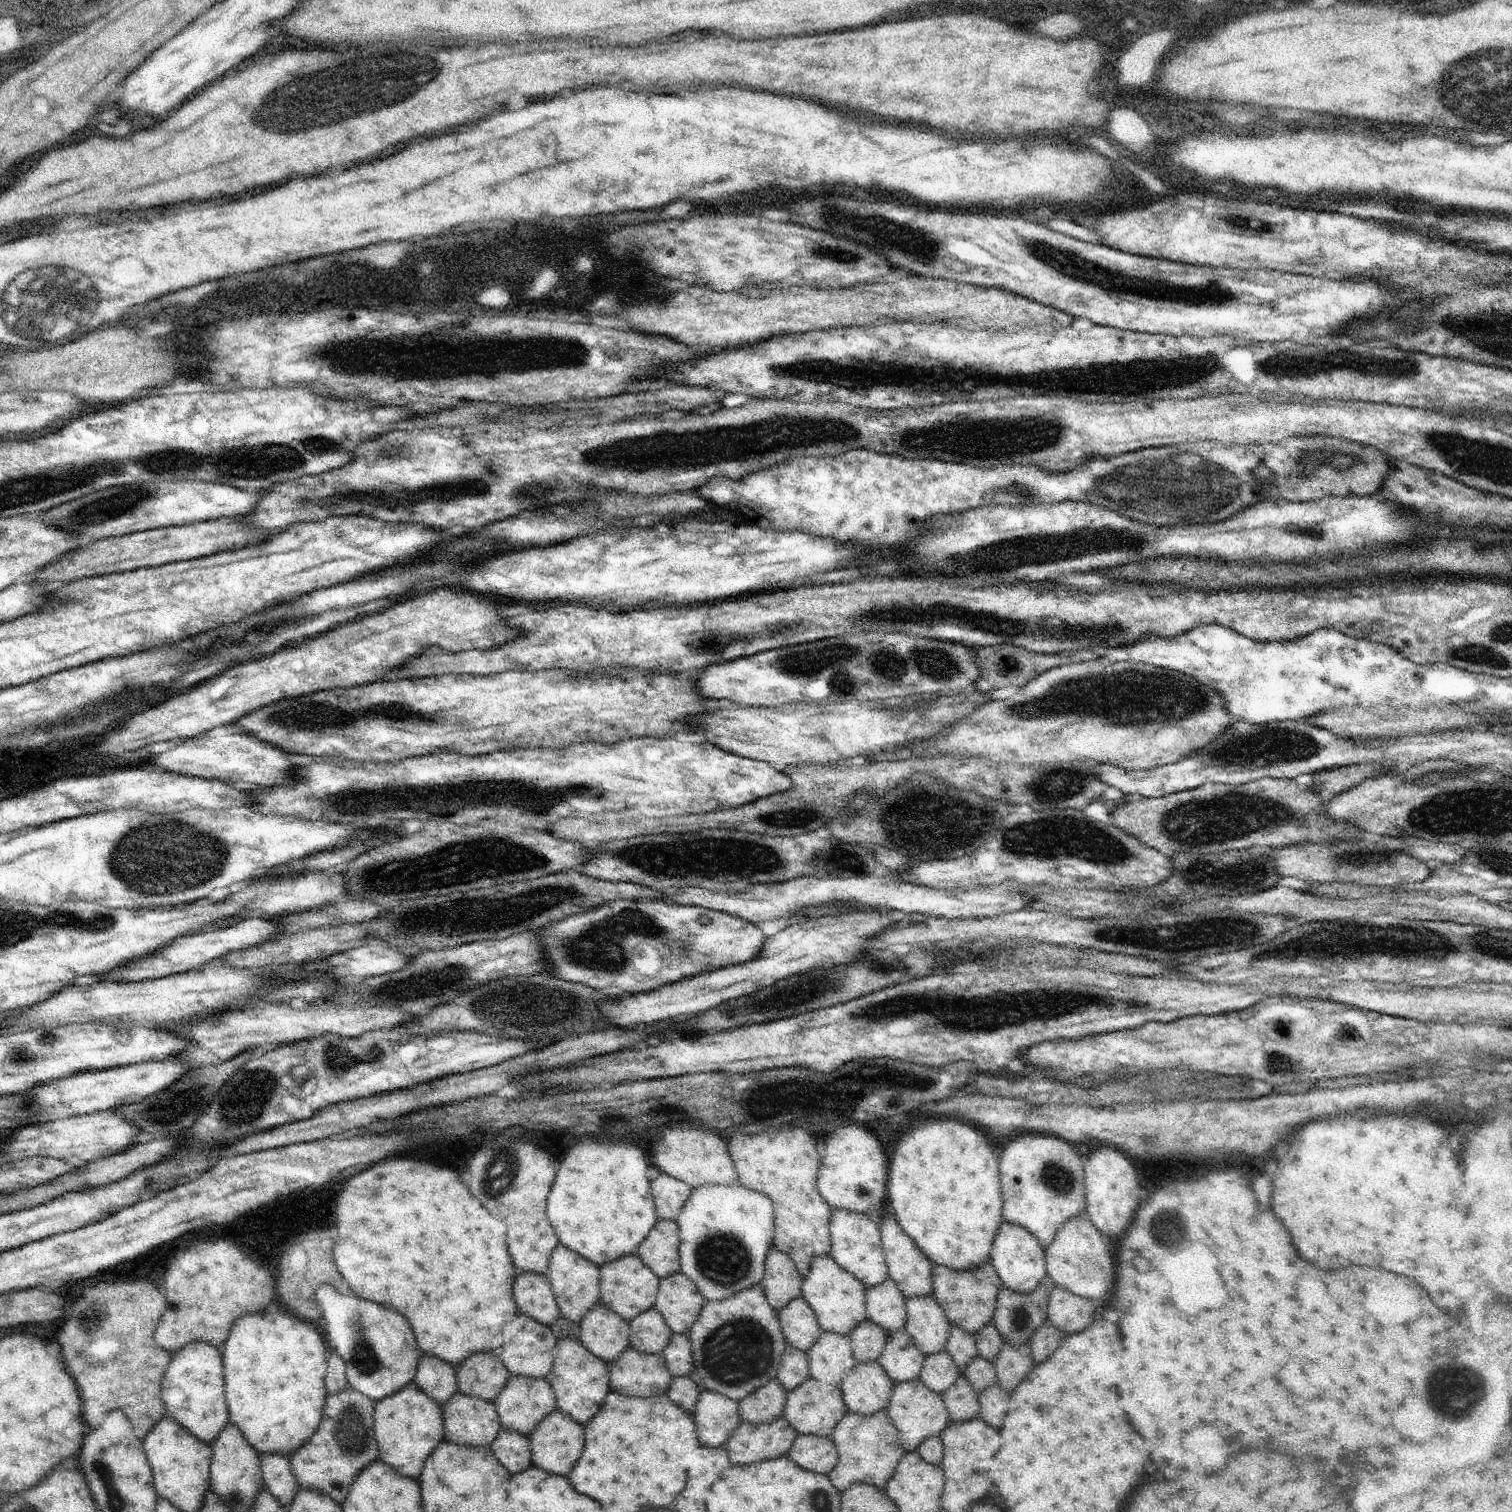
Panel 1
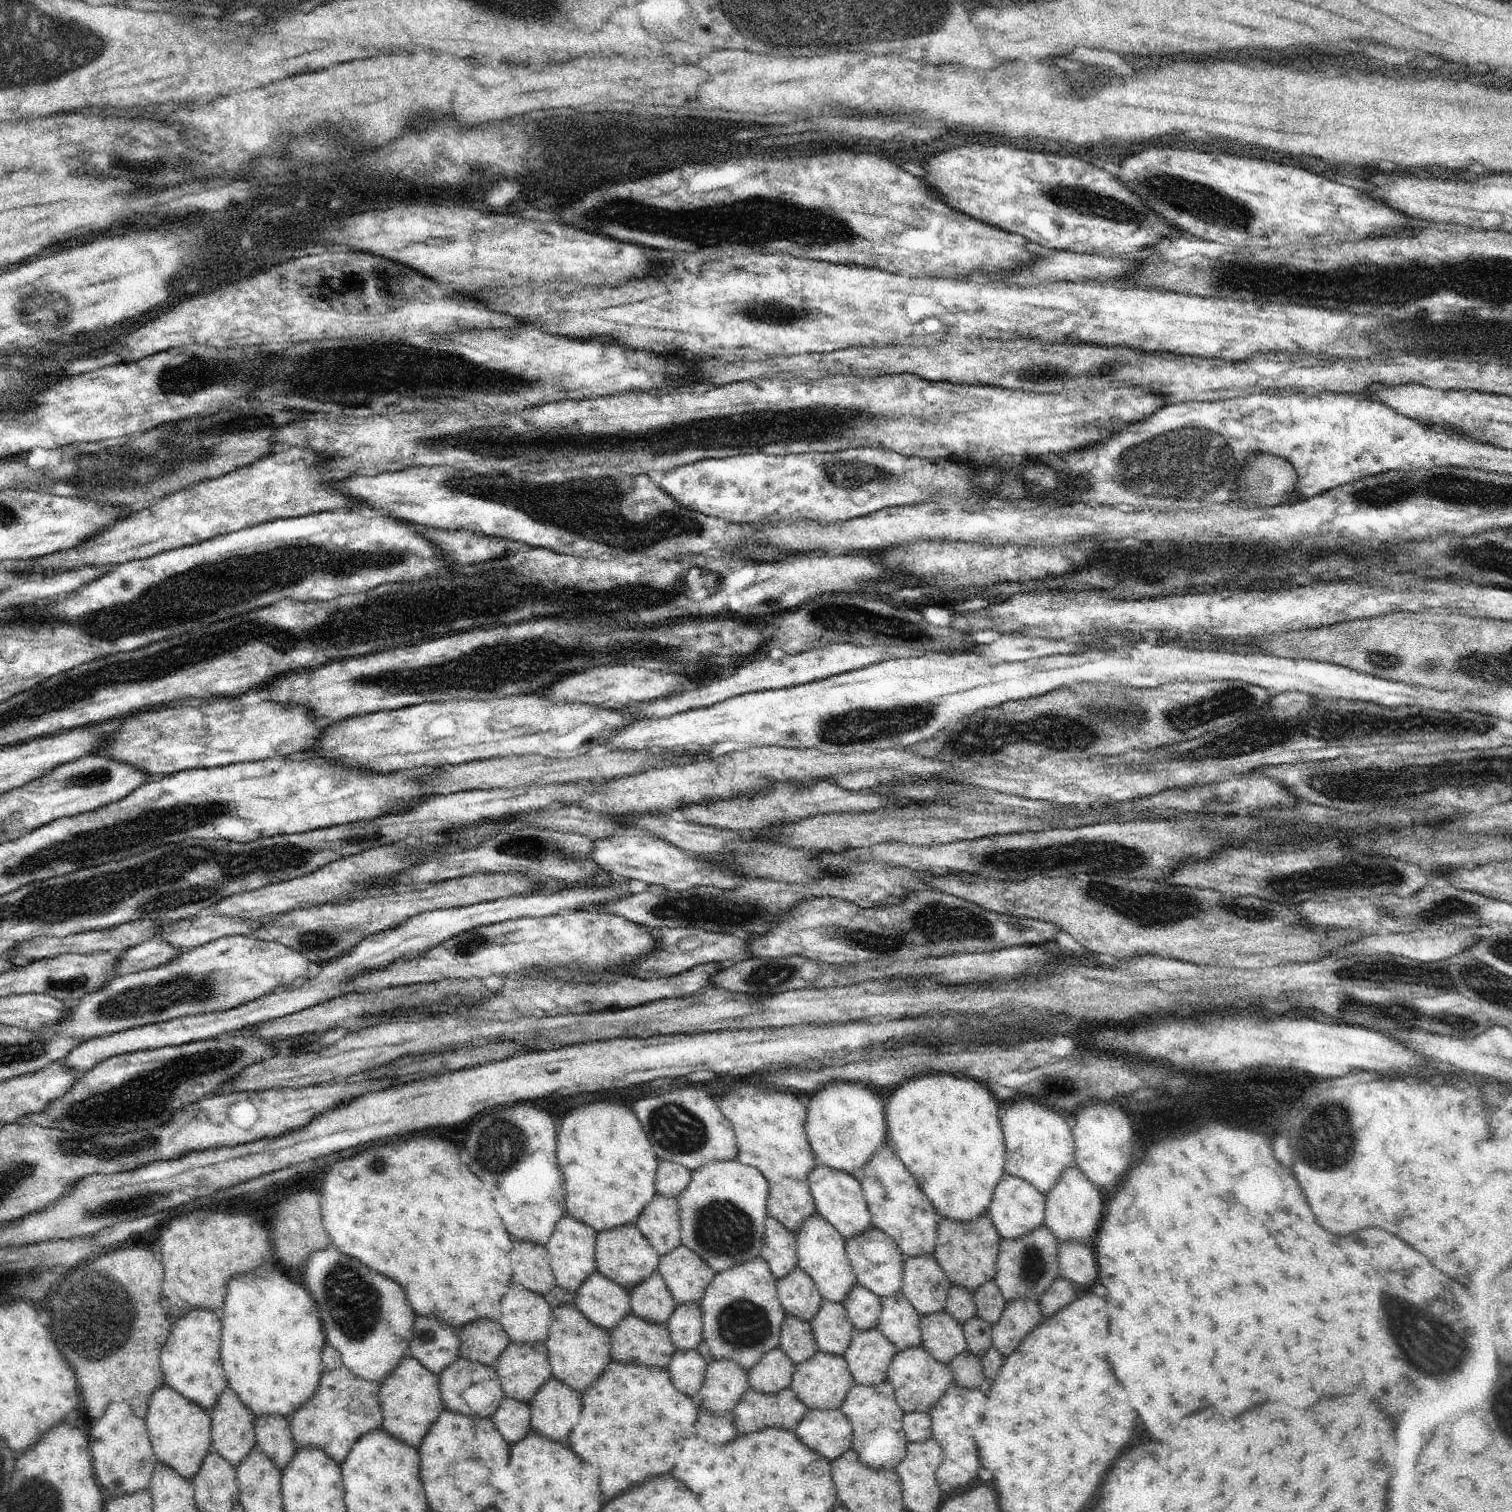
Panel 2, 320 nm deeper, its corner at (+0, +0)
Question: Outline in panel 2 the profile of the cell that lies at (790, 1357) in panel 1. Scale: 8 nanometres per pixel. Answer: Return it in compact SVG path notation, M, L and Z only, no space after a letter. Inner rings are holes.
M785 1314L781 1324L779 1348L798 1363L808 1360L816 1351L817 1344L810 1321Z

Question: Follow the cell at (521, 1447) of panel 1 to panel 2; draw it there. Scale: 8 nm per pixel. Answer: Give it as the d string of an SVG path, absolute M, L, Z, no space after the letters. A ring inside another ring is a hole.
M504 1398L492 1419L510 1445L516 1444L531 1431L531 1408L528 1403L516 1399Z

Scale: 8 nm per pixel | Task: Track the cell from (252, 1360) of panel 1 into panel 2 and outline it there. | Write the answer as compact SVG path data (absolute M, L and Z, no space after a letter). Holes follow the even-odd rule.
M269 1259L262 1263L256 1272L232 1278L228 1282L230 1292L226 1296L226 1312L224 1308L219 1311L222 1318L221 1359L228 1379L227 1386L238 1394L238 1398L256 1418L268 1414L291 1416L299 1406L312 1398L325 1370L320 1354L322 1346L327 1342L327 1334L324 1334L320 1310L312 1300L312 1294L302 1284L290 1278L290 1272L284 1272L277 1264L276 1268Z

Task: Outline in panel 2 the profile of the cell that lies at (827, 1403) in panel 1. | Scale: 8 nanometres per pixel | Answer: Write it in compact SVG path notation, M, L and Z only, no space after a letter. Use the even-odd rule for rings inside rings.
M817 1350L808 1360L795 1365L791 1387L808 1409L840 1409L848 1390L855 1383L843 1355L828 1354Z

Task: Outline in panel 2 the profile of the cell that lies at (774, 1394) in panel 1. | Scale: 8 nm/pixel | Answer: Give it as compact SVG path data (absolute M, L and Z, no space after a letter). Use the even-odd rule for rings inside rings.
M778 1347L766 1353L749 1370L750 1389L761 1393L779 1393L791 1386L795 1362Z

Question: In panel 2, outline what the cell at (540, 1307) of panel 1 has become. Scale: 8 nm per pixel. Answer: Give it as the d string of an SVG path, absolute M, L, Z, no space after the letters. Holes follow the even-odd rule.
M514 1242L510 1250L512 1280L524 1288L544 1296L557 1285L554 1271L547 1259L547 1248L534 1242Z

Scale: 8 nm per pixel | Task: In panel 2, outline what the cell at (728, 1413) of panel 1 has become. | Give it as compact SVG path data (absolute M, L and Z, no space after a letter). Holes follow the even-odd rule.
M730 1359L709 1363L702 1388L696 1397L712 1412L732 1412L739 1398L750 1388L749 1372Z

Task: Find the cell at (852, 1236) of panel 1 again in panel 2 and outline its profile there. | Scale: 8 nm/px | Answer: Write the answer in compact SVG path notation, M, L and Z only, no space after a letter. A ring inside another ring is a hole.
M817 1163L808 1173L807 1181L816 1203L817 1212L832 1226L835 1226L844 1238L858 1236L868 1227L872 1227L871 1214L858 1176Z

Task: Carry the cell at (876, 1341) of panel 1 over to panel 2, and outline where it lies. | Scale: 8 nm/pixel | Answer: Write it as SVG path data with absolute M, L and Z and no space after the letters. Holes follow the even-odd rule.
M858 1283L843 1298L842 1304L848 1311L856 1330L866 1330L877 1326L881 1311L881 1300L877 1294Z

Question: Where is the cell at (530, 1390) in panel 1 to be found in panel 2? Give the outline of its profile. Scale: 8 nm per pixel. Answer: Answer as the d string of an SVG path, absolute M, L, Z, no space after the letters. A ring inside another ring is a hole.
M510 1341L494 1366L506 1399L530 1402L536 1391L553 1376L544 1341Z

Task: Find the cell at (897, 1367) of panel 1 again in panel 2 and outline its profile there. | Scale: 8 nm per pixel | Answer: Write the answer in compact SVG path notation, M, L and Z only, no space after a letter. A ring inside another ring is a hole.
M902 1291L882 1297L877 1327L892 1341L898 1351L920 1345L921 1316Z

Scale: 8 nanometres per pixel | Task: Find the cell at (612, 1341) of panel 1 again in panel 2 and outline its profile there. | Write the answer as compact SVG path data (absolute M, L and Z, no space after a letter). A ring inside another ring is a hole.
M598 1270L584 1280L576 1293L577 1309L608 1332L631 1313L631 1293Z

